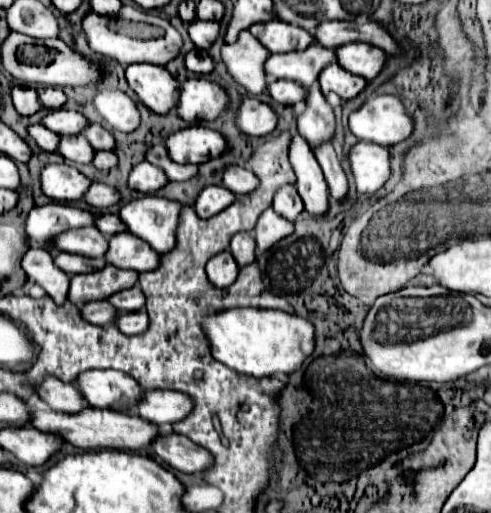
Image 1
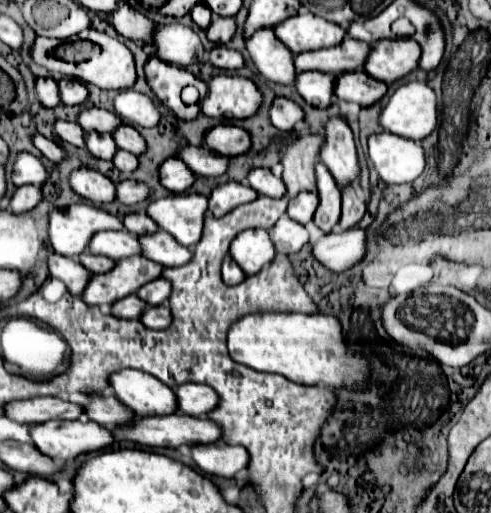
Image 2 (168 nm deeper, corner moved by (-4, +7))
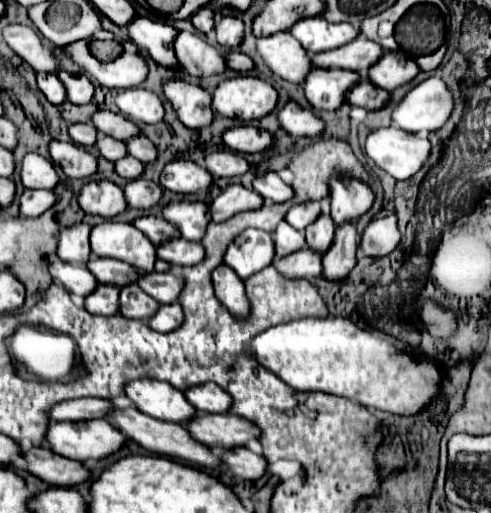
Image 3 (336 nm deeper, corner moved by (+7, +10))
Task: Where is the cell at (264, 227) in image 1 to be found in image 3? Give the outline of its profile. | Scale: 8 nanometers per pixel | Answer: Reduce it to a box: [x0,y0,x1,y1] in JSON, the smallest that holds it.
[272,221,306,257]

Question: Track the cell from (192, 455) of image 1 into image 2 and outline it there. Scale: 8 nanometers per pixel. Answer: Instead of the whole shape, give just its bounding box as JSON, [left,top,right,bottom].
[191,440,247,478]

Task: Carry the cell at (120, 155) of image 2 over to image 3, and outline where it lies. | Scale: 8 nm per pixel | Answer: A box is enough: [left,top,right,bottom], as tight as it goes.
[116,155,144,179]

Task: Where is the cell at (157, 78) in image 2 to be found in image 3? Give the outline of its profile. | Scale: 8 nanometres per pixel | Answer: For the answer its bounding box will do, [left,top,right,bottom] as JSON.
[164,79,216,129]

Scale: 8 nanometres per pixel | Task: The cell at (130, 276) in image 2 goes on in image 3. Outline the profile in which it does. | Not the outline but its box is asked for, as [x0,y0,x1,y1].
[86,285,120,315]

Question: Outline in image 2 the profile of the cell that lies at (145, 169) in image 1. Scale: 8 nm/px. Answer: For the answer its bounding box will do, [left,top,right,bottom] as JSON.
[159,158,195,194]

